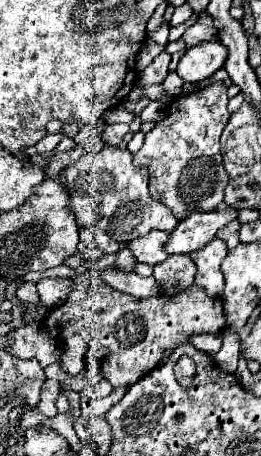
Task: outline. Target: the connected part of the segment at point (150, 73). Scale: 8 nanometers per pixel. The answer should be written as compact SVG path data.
M161 52L145 70L141 70L137 74L137 84L135 86L149 86L149 84L161 84L165 80L165 76L169 74L167 66L169 66L171 56L167 52Z

